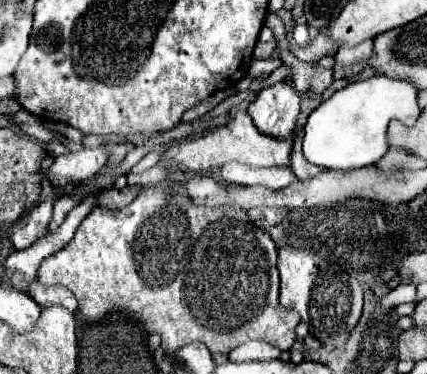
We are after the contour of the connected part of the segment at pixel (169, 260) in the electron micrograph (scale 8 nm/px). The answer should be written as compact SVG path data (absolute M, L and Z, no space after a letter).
M156 165L146 171L154 173L154 187L146 187L120 213L94 207L72 241L42 261L38 281L70 289L78 299L82 319L88 323L100 323L110 313L134 317L148 333L162 337L164 353L194 341L206 343L210 353L230 353L252 339L288 351L296 341L294 329L300 317L294 311L284 311L278 303L278 251L270 235L252 235L248 239L268 255L268 275L260 271L260 275L244 279L236 291L232 287L220 291L212 279L192 279L192 239L196 239L196 231L172 231L172 227L180 227L180 219L188 223L188 215L180 215L180 211L188 211L184 195L172 193L164 197L163 184L170 180L168 169Z

